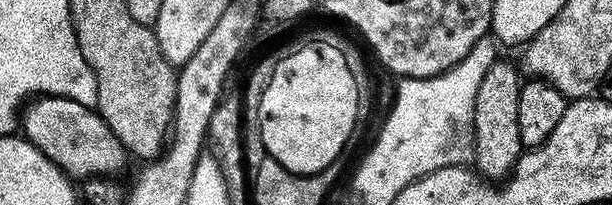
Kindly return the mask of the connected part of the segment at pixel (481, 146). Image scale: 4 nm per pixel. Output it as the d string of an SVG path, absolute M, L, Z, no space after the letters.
M502 58L484 74L480 90L476 90L474 103L474 158L473 167L479 176L491 181L502 182L514 171L516 162L524 151L520 142L520 90L519 69Z

